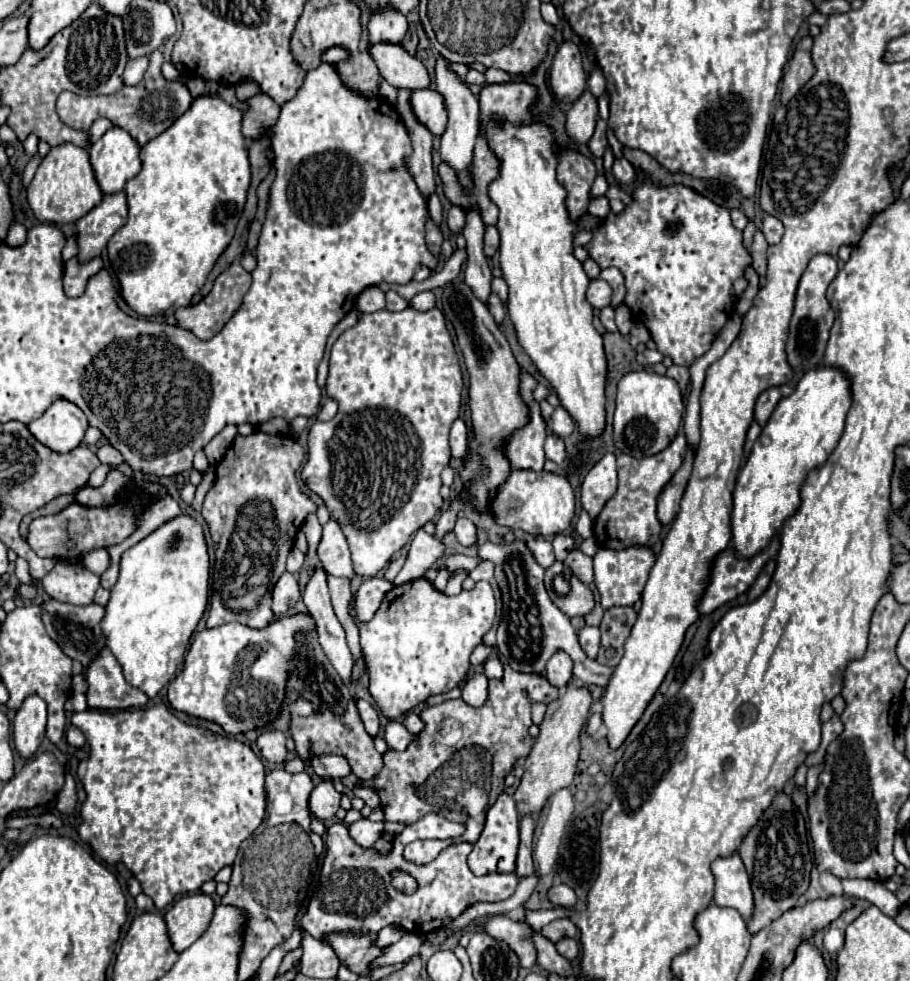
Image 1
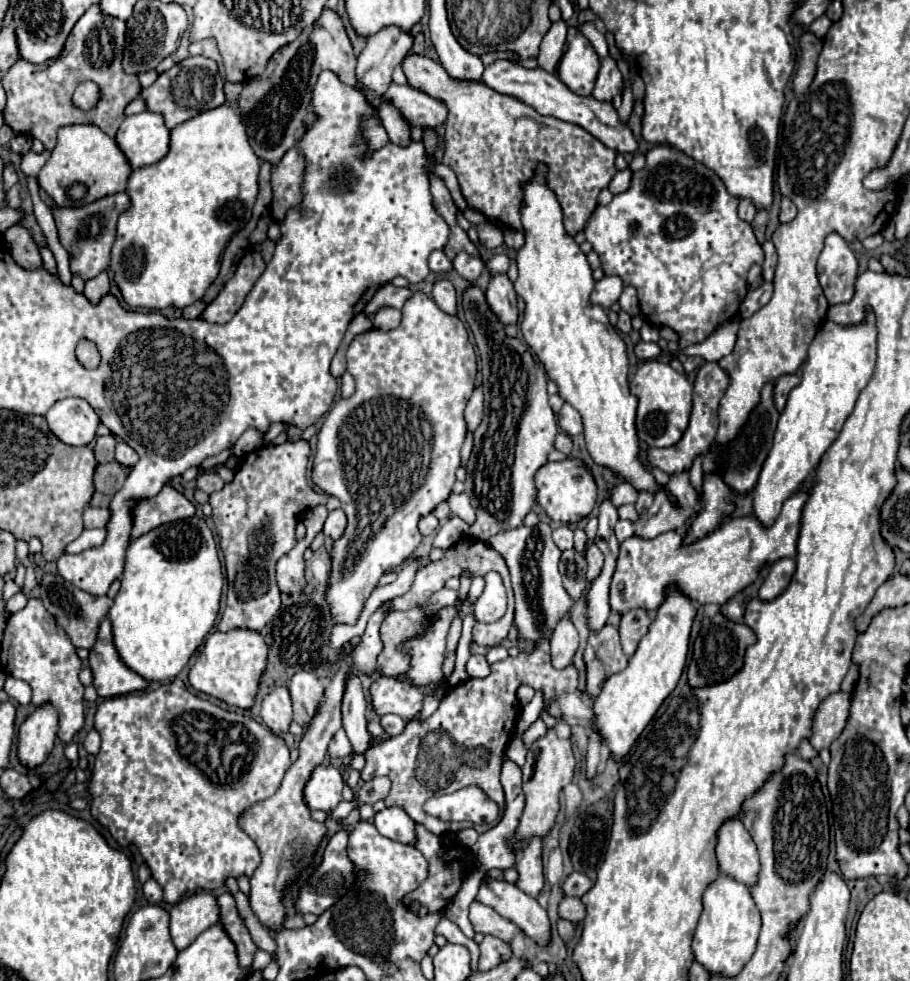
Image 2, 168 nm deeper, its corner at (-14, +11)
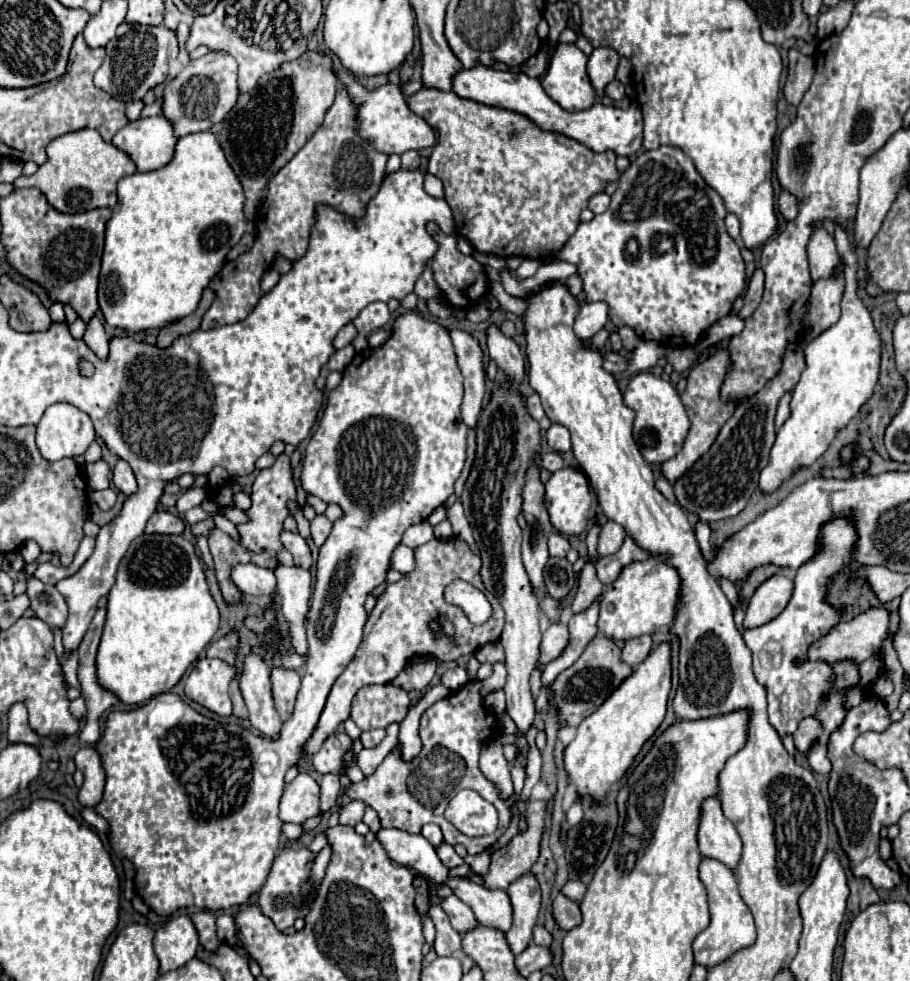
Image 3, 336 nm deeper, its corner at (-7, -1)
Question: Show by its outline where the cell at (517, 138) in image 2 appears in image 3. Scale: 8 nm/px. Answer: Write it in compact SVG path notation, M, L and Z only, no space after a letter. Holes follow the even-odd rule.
M421 88L413 94L409 98L409 108L437 132L437 144L429 158L429 172L445 186L445 202L453 212L455 234L463 236L481 254L531 260L553 258L577 230L579 214L587 208L589 198L603 192L609 182L619 178L619 170L615 168L617 154L611 150L593 152L581 142L559 132L541 130L527 116L505 108L485 106L459 98L453 92L433 88Z

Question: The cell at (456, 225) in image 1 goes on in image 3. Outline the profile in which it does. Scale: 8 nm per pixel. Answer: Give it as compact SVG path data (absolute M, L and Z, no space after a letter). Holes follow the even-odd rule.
M425 174L425 192L431 194L433 198L443 198L443 182L433 176L433 174Z

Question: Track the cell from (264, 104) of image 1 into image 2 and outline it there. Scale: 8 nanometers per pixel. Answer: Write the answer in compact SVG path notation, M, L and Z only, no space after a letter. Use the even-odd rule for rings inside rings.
M224 82L224 96L226 96L228 102L236 102L240 92L242 92L242 84L240 82Z

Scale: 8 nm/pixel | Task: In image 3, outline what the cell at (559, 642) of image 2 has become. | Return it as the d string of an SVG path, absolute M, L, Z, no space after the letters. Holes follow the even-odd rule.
M555 622L551 624L545 632L543 632L543 640L541 640L541 654L539 654L539 662L547 664L551 660L555 660L563 648L569 642L569 632L567 632L567 624L565 622Z

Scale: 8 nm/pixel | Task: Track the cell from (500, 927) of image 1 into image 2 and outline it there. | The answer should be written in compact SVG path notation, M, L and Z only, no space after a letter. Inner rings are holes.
M472 902L472 906L470 906L470 922L472 922L476 932L492 934L492 936L498 936L498 938L502 938L506 942L510 942L518 934L524 934L514 922L508 922L496 910L492 910L490 906L484 906L480 902Z

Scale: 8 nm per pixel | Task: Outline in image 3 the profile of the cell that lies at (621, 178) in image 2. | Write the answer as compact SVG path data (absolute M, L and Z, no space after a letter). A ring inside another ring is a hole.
M599 192L599 194L595 194L595 196L589 200L589 210L591 210L593 214L601 214L601 212L607 210L609 202L611 202L611 198L609 198L605 192Z

